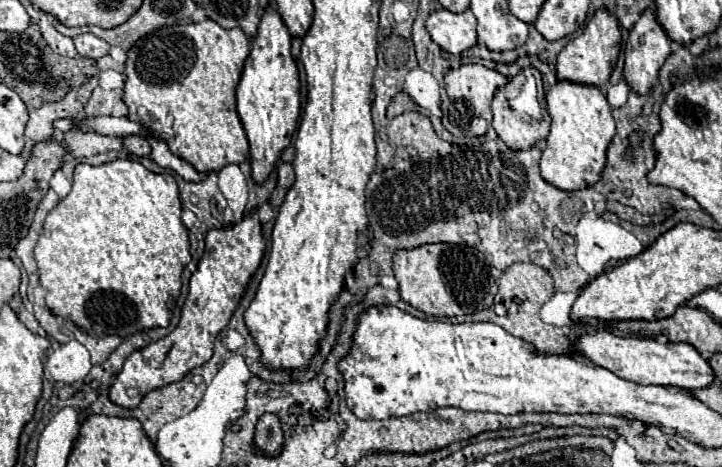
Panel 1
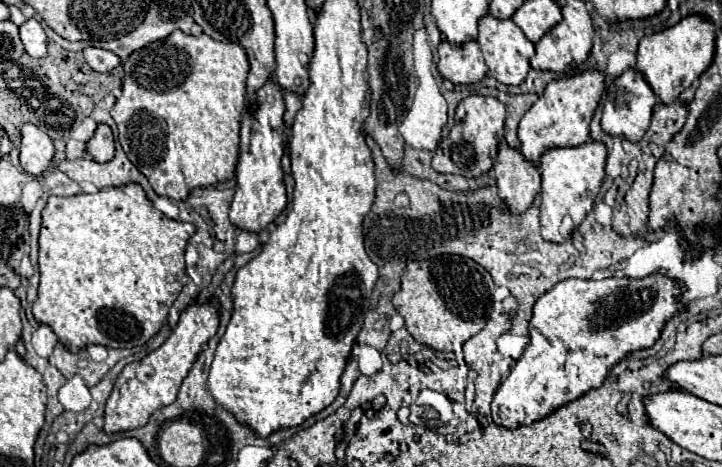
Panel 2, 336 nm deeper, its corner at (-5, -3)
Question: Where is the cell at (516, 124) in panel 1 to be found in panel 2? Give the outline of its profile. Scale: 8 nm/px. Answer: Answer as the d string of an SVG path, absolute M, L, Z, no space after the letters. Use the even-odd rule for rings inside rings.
M502 142L494 162L494 172L500 200L514 214L524 212L540 192L538 162L526 160L520 148Z

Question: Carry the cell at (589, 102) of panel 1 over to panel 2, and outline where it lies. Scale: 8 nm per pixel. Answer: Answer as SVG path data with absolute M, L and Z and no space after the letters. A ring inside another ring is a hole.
M590 140L572 148L550 148L542 154L540 158L540 172L542 172L540 226L542 226L544 240L564 242L564 238L570 237L574 226L578 226L586 218L604 182L606 158L608 158L608 148L598 140Z

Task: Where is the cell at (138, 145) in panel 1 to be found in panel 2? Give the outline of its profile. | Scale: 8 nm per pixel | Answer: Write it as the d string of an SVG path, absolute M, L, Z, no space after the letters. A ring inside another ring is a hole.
M100 124L94 138L88 142L88 152L96 162L108 162L114 158L116 148L114 148L114 134L108 124Z

